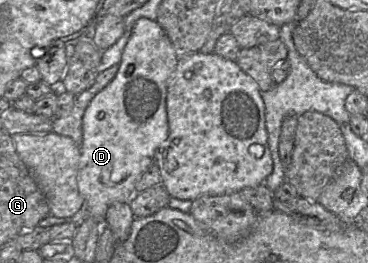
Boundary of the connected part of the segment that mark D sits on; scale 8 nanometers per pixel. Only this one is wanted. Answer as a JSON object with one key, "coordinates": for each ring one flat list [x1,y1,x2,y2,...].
{"coordinates":[[148,18,138,19,123,50,116,76,94,96,82,118,78,187,85,200,86,216,104,222,112,203,129,203,137,193,135,185,138,178,152,164,156,151,169,136,167,92,177,63,174,46,159,23]]}

